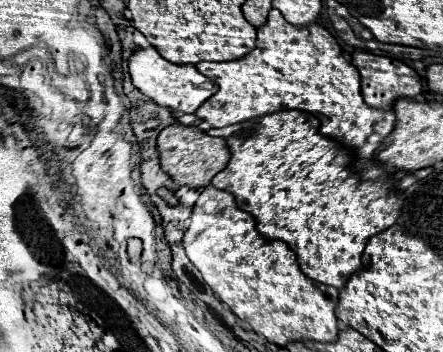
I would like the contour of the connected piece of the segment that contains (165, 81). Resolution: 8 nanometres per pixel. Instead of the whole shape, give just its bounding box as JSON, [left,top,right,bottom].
[130,48,216,114]

